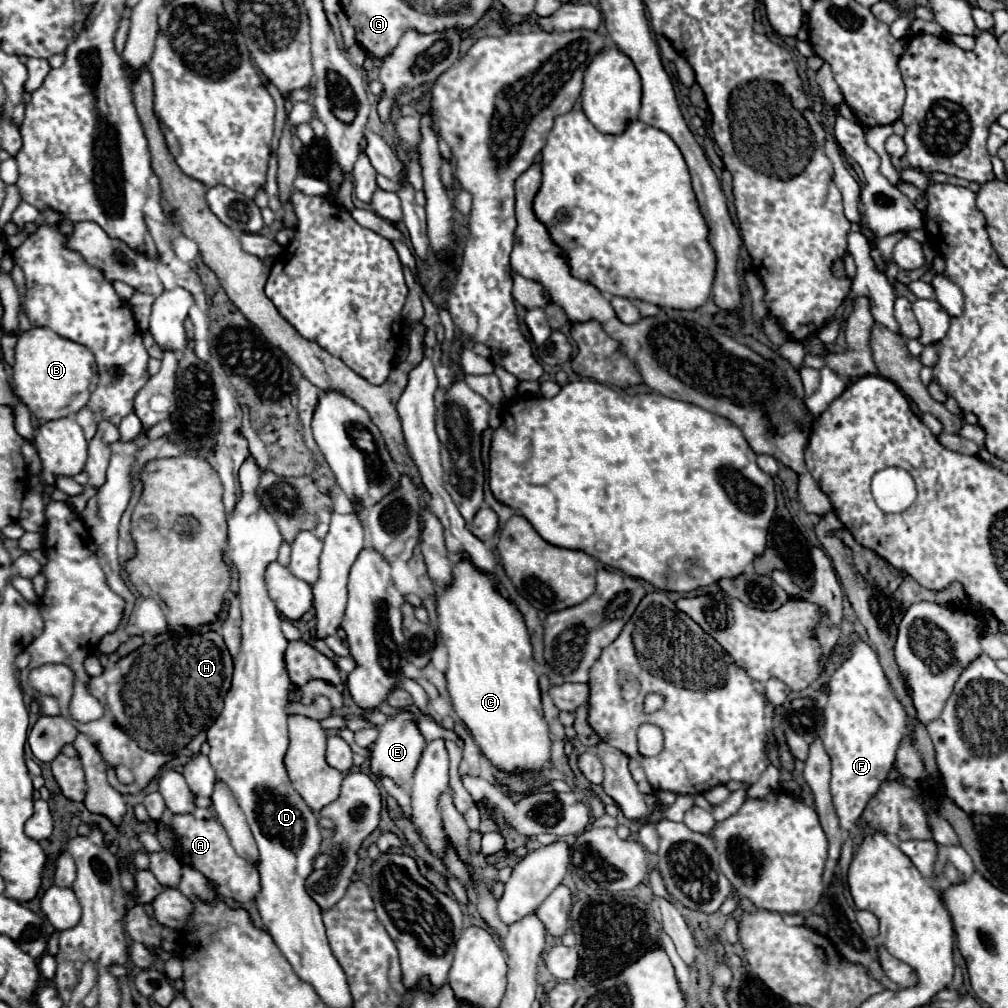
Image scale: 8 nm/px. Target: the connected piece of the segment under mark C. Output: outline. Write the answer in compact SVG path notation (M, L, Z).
M468 554L452 566L452 580L436 594L438 630L448 650L446 682L452 706L460 720L470 728L482 754L502 770L540 770L550 766L550 736L542 714L538 674L534 672L532 644L522 612L512 600L506 600L498 588L492 572L480 570L472 564Z

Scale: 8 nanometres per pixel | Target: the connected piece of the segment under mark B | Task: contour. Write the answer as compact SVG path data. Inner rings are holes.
M30 328L22 332L16 344L16 362L12 366L14 392L38 420L56 420L76 414L90 398L94 376L94 356L86 346L68 342L48 328Z

